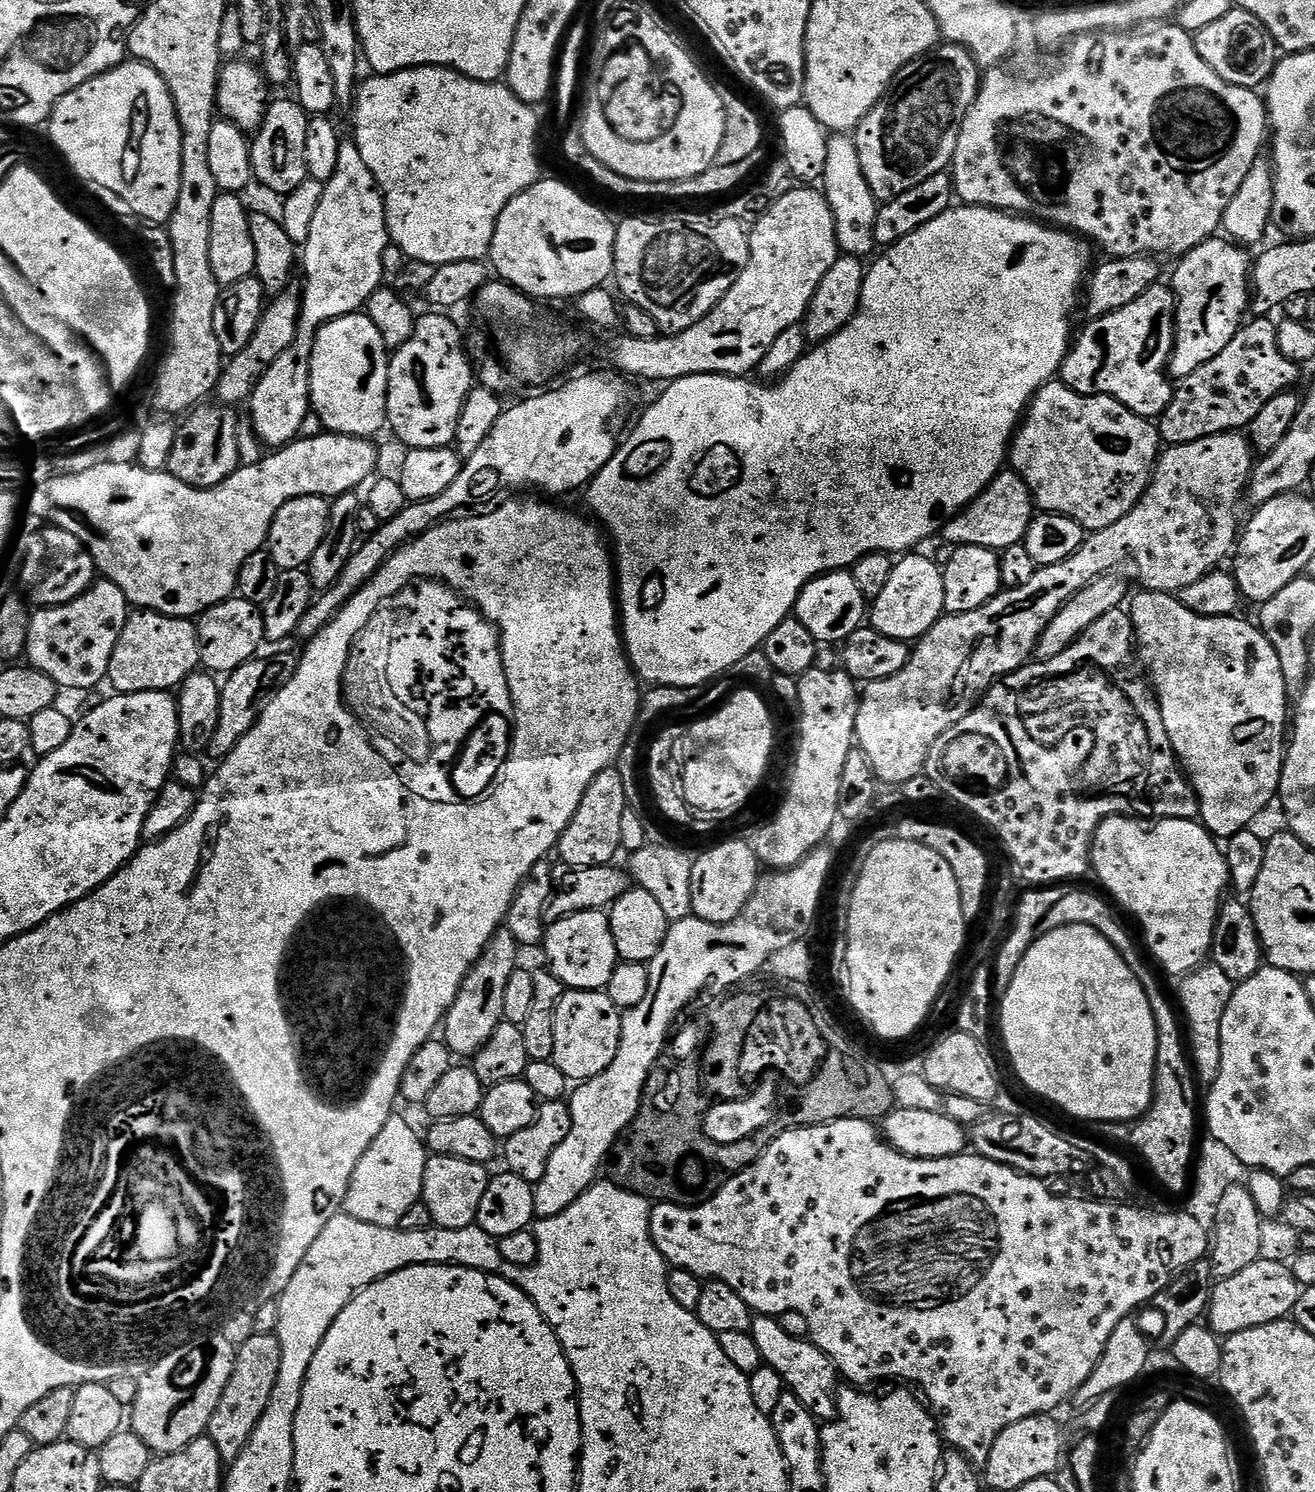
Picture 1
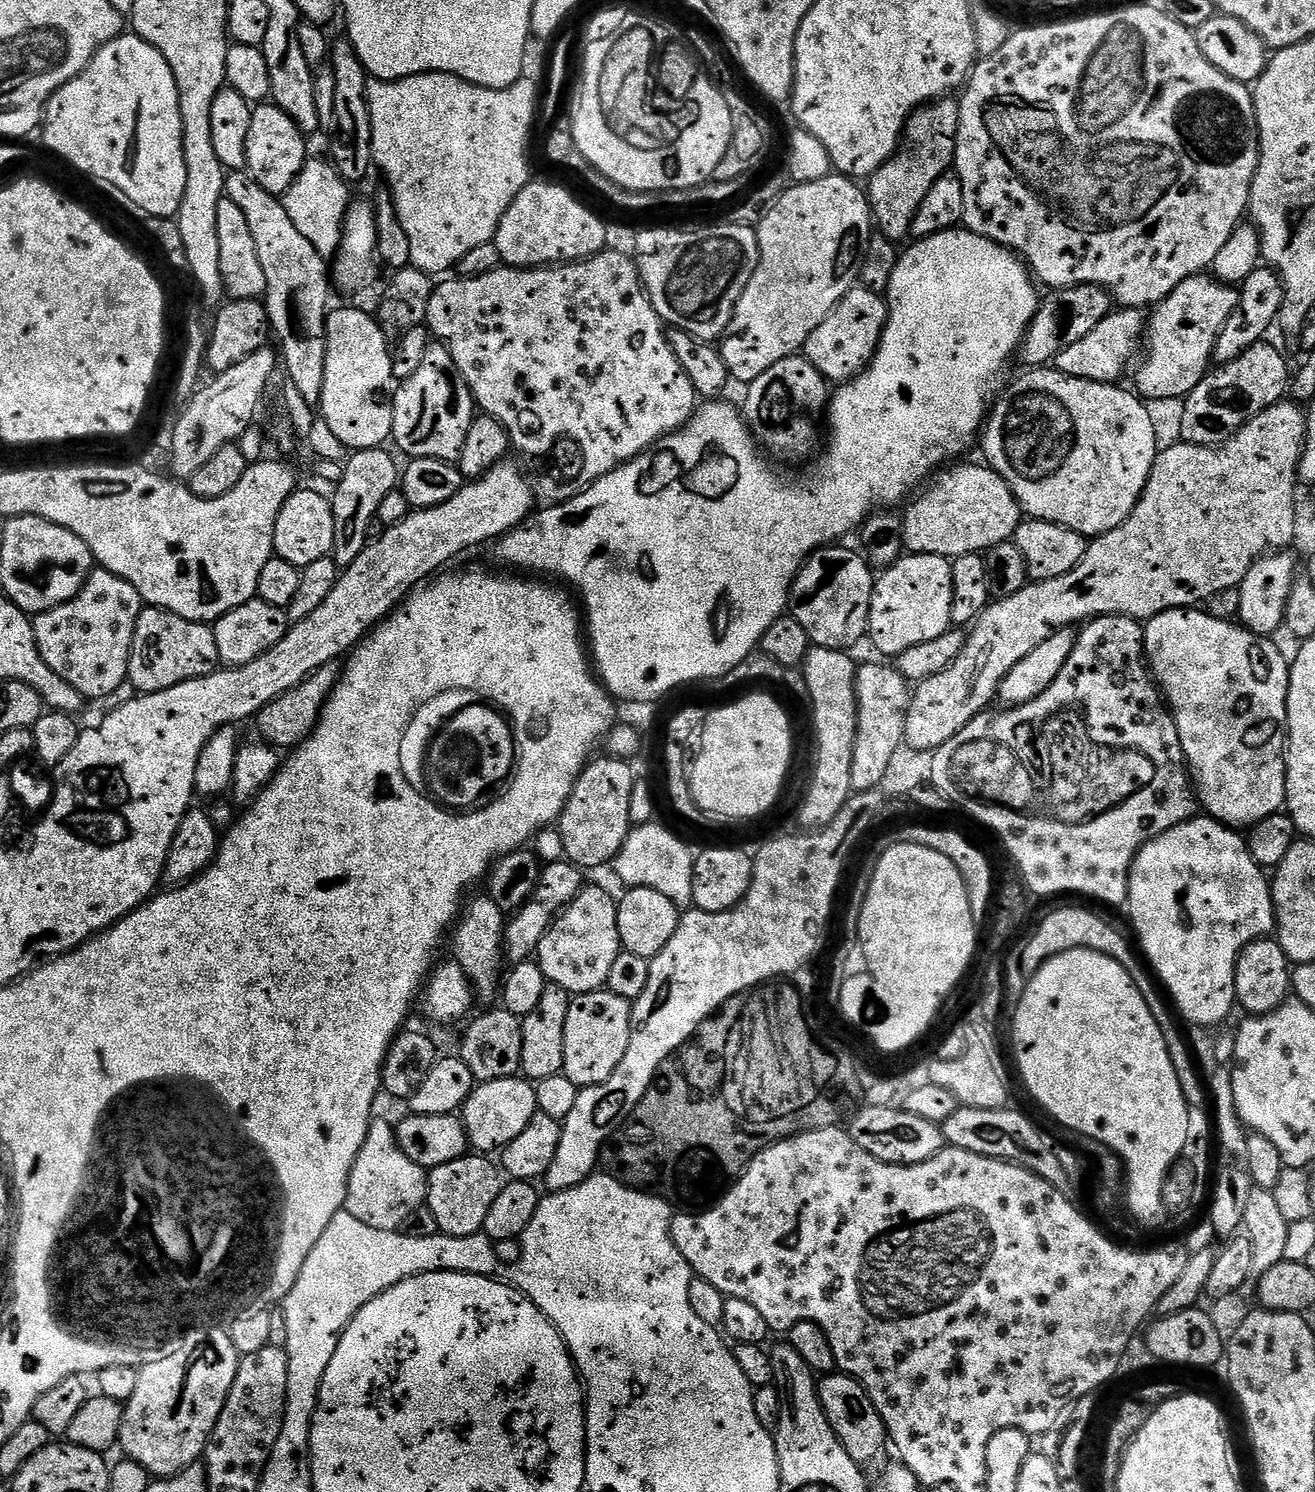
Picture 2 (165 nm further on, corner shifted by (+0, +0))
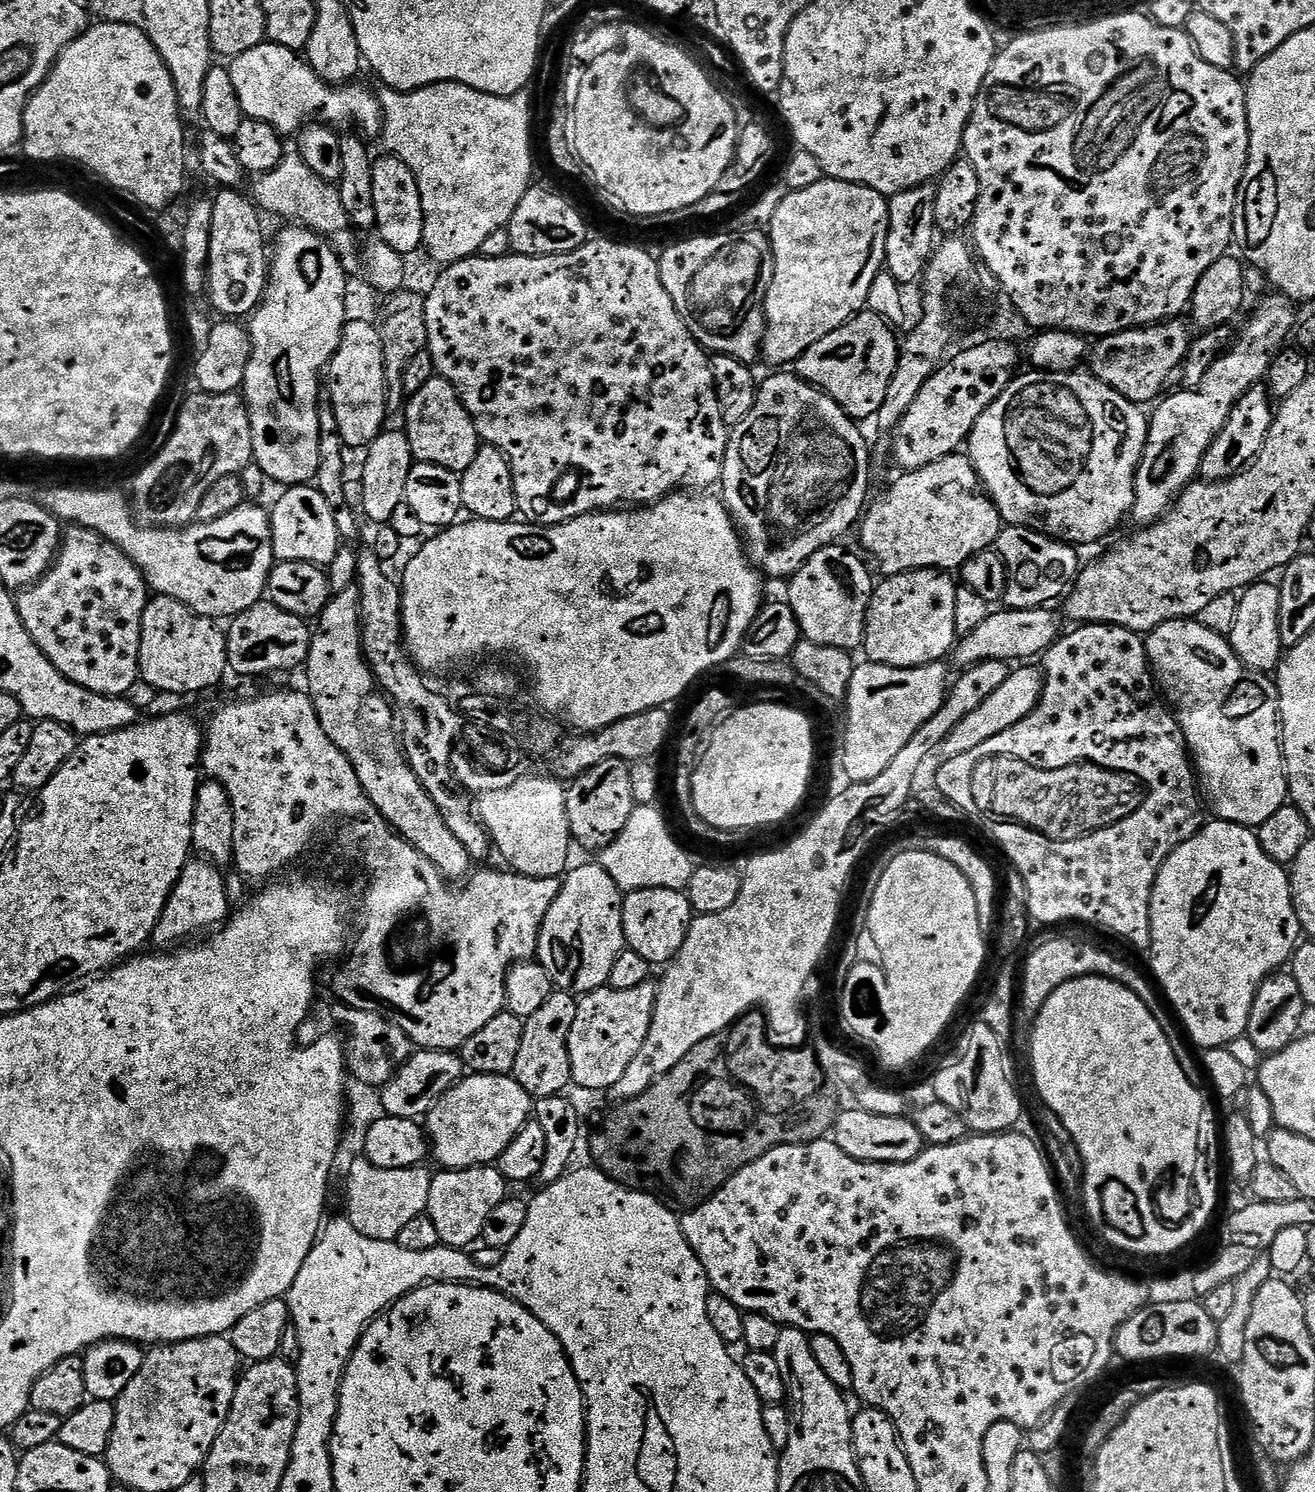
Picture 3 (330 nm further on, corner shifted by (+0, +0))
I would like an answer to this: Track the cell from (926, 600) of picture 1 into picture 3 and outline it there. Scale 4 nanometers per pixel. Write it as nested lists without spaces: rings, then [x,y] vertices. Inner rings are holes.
[[[920,568],[916,572],[903,572],[890,576],[875,585],[872,601],[868,607],[863,651],[868,651],[867,659],[873,664],[885,664],[895,668],[917,668],[927,664],[939,664],[944,655],[951,653],[958,643],[954,626],[954,594],[957,581],[951,580],[949,573],[935,568]]]

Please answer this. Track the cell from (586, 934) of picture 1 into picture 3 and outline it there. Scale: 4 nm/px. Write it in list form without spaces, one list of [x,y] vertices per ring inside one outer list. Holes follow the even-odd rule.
[[[599,862],[574,868],[563,877],[558,898],[554,898],[554,906],[550,906],[544,919],[538,962],[548,971],[559,991],[583,994],[607,985],[614,961],[624,952],[624,896]]]

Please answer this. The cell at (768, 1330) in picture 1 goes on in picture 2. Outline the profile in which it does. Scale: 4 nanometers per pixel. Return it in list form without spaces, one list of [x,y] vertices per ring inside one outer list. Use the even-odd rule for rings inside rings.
[[[837,1370],[831,1374],[819,1377],[816,1385],[818,1398],[822,1402],[822,1410],[846,1454],[854,1458],[854,1462],[861,1466],[876,1464],[884,1456],[884,1447],[889,1447],[888,1431],[884,1429],[882,1418],[866,1390],[860,1385],[859,1380],[853,1376],[845,1376]]]

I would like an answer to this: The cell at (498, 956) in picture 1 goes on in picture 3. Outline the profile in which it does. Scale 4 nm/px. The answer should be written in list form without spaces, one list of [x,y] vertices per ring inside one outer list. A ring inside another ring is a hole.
[[[353,586],[335,593],[329,599],[328,605],[320,611],[314,624],[312,641],[306,661],[308,668],[308,685],[306,691],[312,700],[314,710],[322,722],[322,730],[338,750],[346,754],[350,766],[354,766],[354,774],[358,774],[358,782],[362,782],[362,790],[366,798],[382,814],[382,818],[391,826],[393,832],[398,833],[410,846],[414,846],[438,869],[444,879],[449,882],[460,882],[473,871],[474,861],[471,854],[454,836],[446,821],[439,813],[430,794],[426,792],[417,774],[411,769],[410,762],[404,753],[401,733],[398,731],[398,716],[394,711],[387,695],[378,691],[376,678],[366,658],[360,637],[360,589]]]

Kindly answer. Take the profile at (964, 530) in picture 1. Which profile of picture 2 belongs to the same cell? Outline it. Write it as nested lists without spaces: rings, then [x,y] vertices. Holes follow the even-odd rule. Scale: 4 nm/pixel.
[[[964,463],[939,469],[903,509],[904,546],[909,553],[949,558],[983,554],[1015,537],[1022,523],[1022,509],[1010,486],[990,466]]]

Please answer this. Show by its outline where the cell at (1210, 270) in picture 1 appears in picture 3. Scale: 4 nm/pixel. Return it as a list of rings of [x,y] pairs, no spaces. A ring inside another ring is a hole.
[[[1173,318],[1163,324],[1150,324],[1147,328],[1131,328],[1113,336],[1099,337],[1090,348],[1091,375],[1118,390],[1118,394],[1122,394],[1131,404],[1151,405],[1165,391],[1163,388],[1167,386],[1168,379],[1175,372],[1177,375],[1188,353],[1189,325],[1184,325],[1182,321]]]

